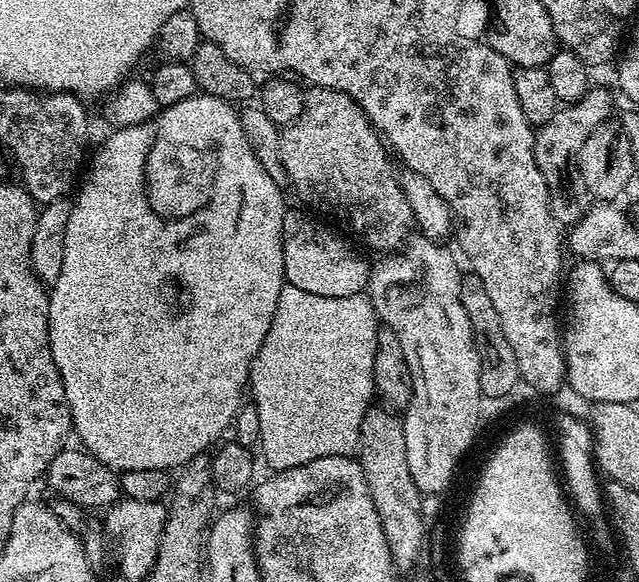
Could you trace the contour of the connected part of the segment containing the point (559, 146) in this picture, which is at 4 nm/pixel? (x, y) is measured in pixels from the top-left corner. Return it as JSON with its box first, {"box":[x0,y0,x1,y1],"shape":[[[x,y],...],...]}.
{"box":[534,87,613,226],"shape":[[[590,87],[575,104],[562,105],[535,133],[534,157],[547,182],[550,212],[563,226],[573,226],[591,207],[591,195],[577,167],[581,146],[597,126],[610,119],[613,100],[605,88]]]}

